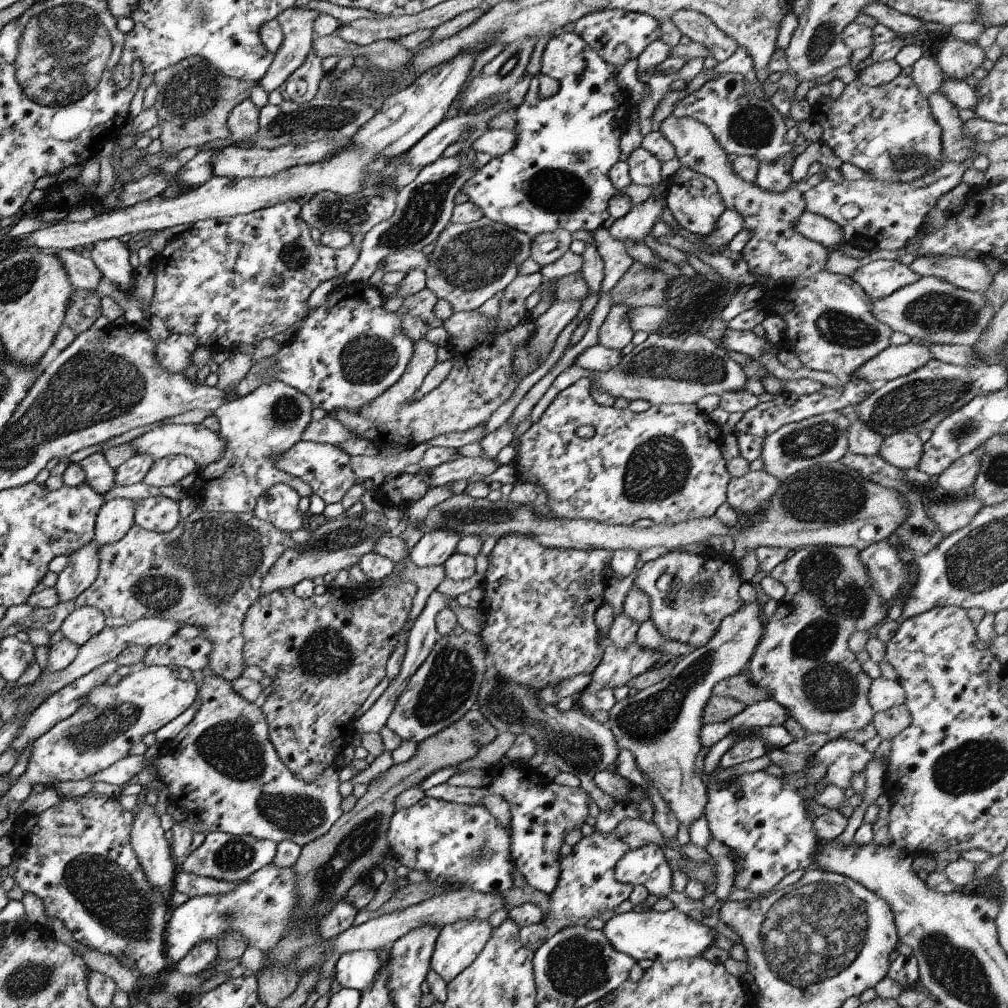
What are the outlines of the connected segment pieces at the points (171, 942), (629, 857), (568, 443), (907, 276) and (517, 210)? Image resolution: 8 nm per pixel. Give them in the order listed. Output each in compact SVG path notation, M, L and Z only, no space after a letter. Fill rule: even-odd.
M269 863L252 872L226 895L205 895L188 898L183 904L169 910L164 942L167 958L171 958L171 962L179 960L189 948L204 940L210 940L216 944L225 931L239 932L248 945L257 947L262 953L274 947L279 943L278 940L284 930L291 925L290 914L298 899L294 889L295 879L296 876L292 867L280 869L275 864Z
M659 845L629 849L616 863L615 880L645 887L648 894L665 898L671 892L672 872Z
M581 377L572 385L559 391L549 405L545 408L537 422L531 423L529 428L517 438L516 457L512 460L517 478L531 484L541 485L548 496L547 506L550 513L557 519L589 519L606 525L631 525L640 518L652 519L655 523L677 524L688 520L707 518L713 515L717 506L726 501L726 486L730 474L725 470L724 460L717 444L718 436L722 435L721 428L707 417L707 414L697 409L695 403L675 403L672 405L651 405L640 413L631 412L629 409L617 410L613 407L597 405L588 391L589 378ZM589 424L594 428L594 434L588 438L580 438L575 435L575 428L579 425Z
M877 259L861 265L849 278L853 279L871 300L879 300L905 285L916 283L920 276L909 270L907 265L897 261Z
M563 30L546 42L539 74L558 82L555 94L539 98L537 77L531 77L523 101L513 110L514 145L475 170L461 192L469 196L489 221L504 224L530 237L557 229L591 233L610 215L607 201L619 191L609 180L608 170L618 161L619 138L629 124L633 104L615 81L616 68L605 62L580 36Z

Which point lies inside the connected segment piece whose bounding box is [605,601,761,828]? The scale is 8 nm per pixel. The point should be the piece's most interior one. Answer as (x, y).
(659, 725)

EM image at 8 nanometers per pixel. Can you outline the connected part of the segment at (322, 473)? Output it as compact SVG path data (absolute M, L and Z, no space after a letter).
M299 439L279 459L275 459L272 463L276 469L309 484L312 493L317 494L326 505L340 502L343 494L354 484L355 476L347 465L349 459L350 456L339 450L337 446Z

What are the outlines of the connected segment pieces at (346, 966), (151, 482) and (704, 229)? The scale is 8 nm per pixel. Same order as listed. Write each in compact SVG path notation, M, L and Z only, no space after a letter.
M347 951L336 960L333 978L342 988L365 990L374 981L379 967L373 951Z
M167 455L153 461L141 481L147 486L165 488L183 484L196 470L197 466L190 458L183 455Z
M680 165L675 173L667 178L666 184L664 202L681 228L691 234L700 234L701 237L714 231L717 217L725 208L716 184L710 178Z

